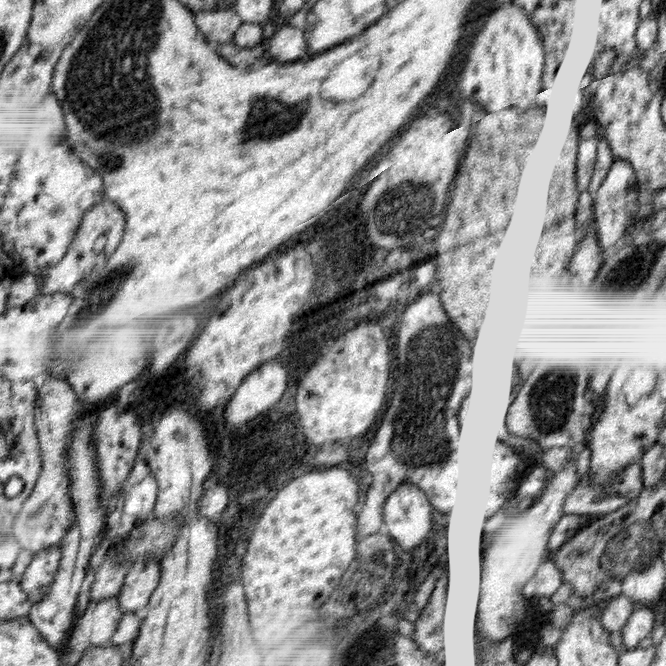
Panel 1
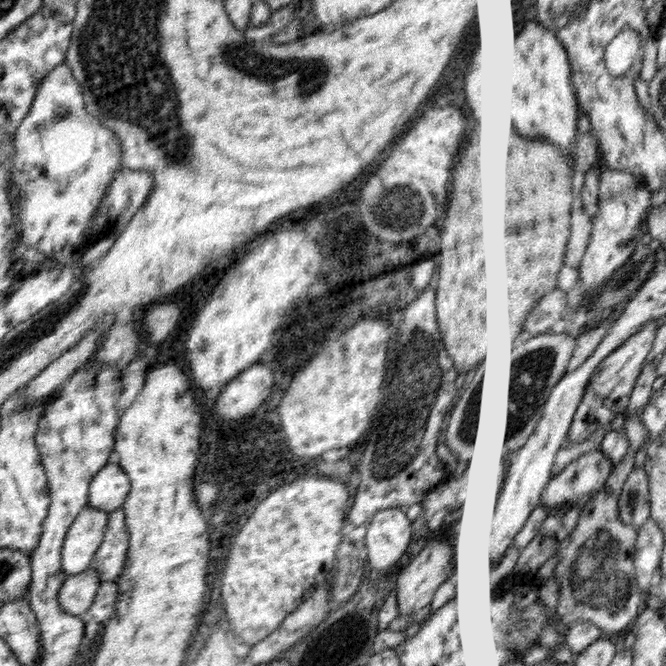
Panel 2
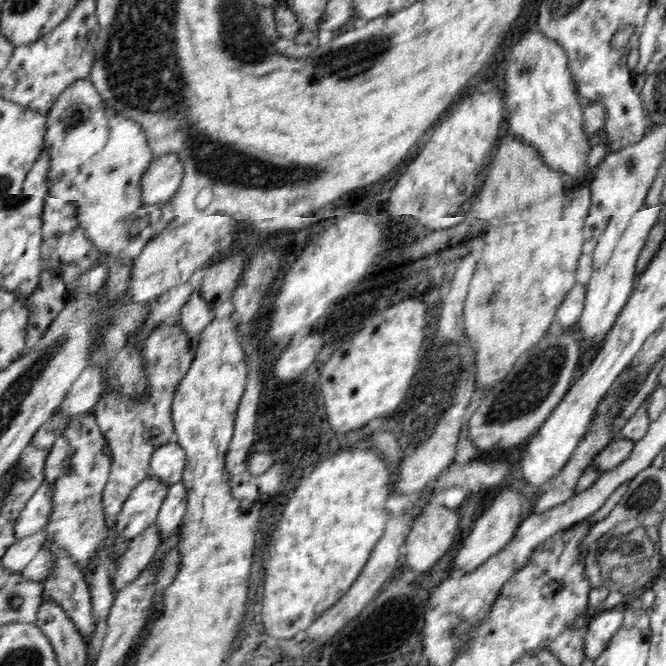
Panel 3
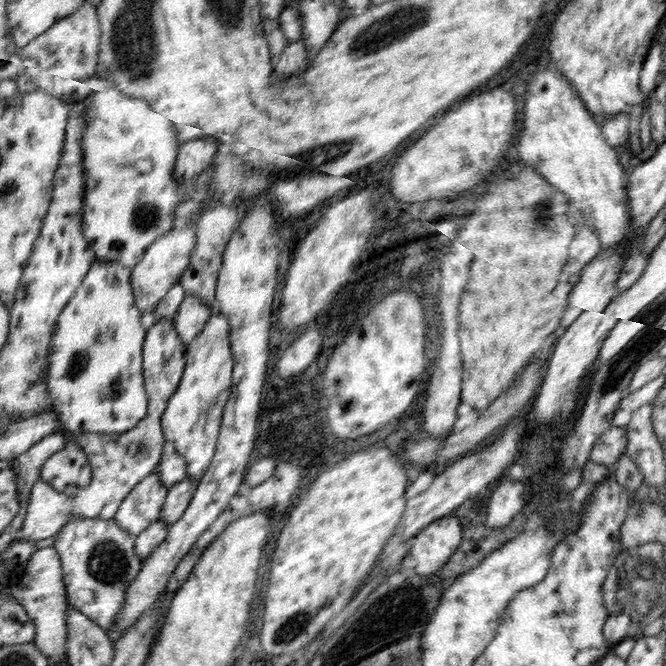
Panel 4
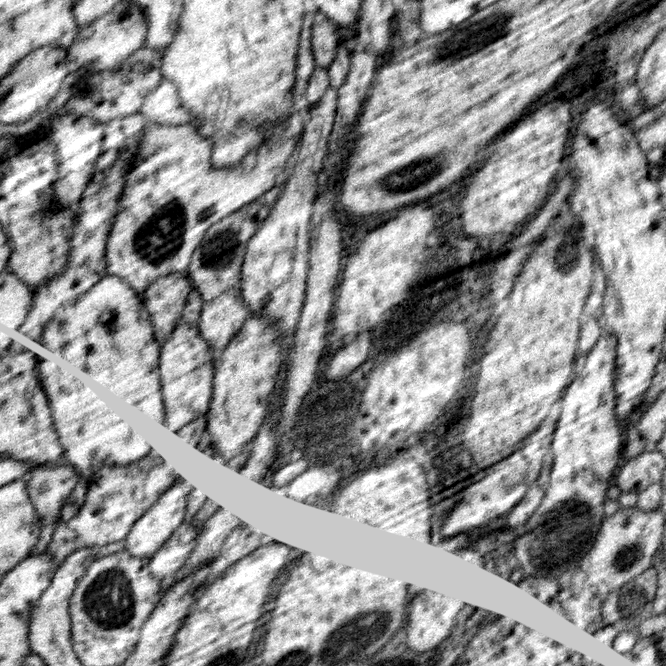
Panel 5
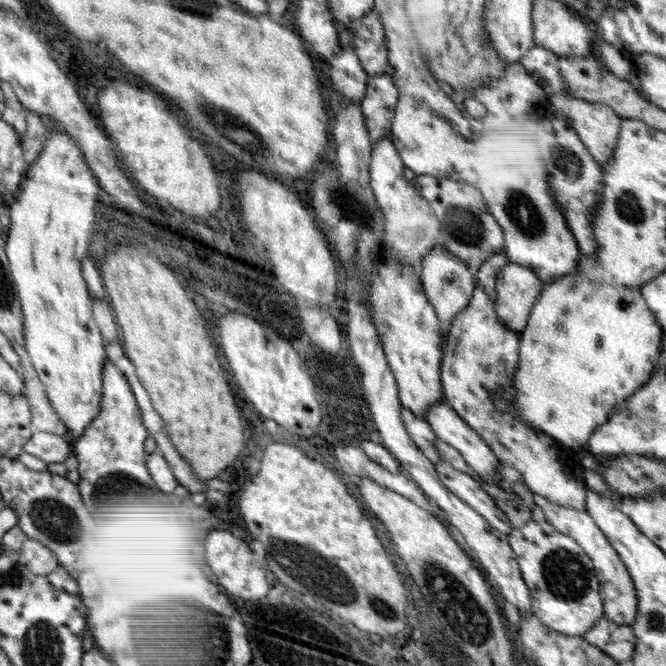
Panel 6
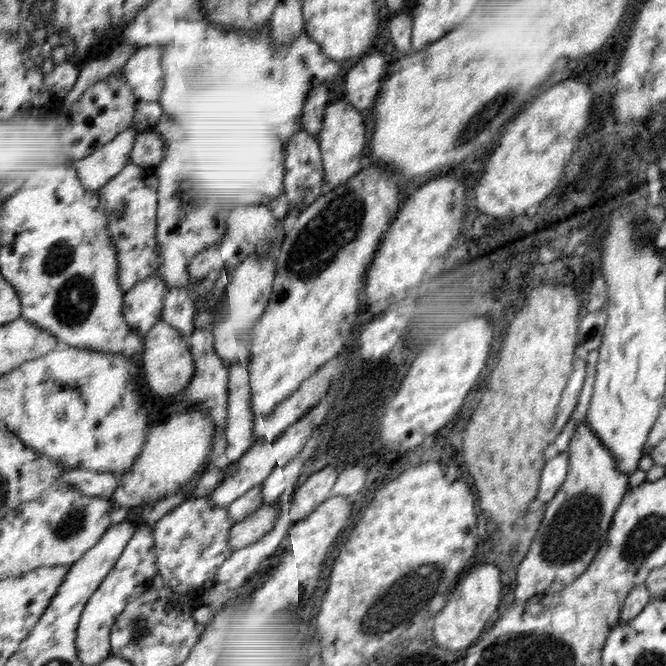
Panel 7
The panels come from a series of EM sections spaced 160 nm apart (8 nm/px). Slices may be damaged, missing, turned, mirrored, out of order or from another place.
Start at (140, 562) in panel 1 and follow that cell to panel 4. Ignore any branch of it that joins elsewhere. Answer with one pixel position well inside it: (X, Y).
(179, 496)

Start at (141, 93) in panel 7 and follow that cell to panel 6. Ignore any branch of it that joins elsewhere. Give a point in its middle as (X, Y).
(558, 27)

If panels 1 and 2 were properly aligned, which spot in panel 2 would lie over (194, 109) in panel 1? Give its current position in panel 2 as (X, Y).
(203, 75)

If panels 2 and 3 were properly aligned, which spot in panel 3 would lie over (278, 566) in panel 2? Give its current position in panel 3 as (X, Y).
(311, 551)

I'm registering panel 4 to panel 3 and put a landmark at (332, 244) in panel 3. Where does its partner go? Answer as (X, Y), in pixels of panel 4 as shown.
(313, 240)

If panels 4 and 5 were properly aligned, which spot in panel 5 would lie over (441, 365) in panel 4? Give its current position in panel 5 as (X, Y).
(460, 389)

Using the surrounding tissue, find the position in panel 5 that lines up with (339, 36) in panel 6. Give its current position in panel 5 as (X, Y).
(360, 55)

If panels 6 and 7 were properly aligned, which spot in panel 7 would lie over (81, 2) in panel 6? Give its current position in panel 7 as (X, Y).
(584, 1)

